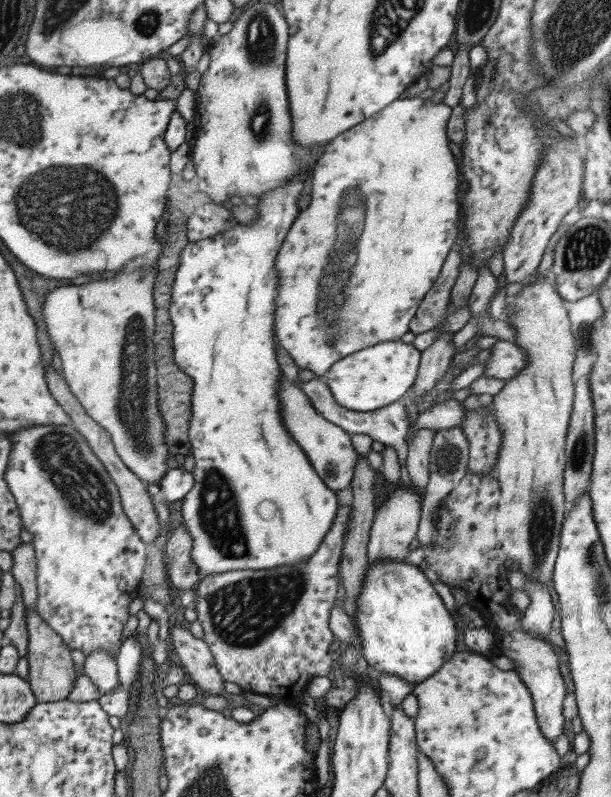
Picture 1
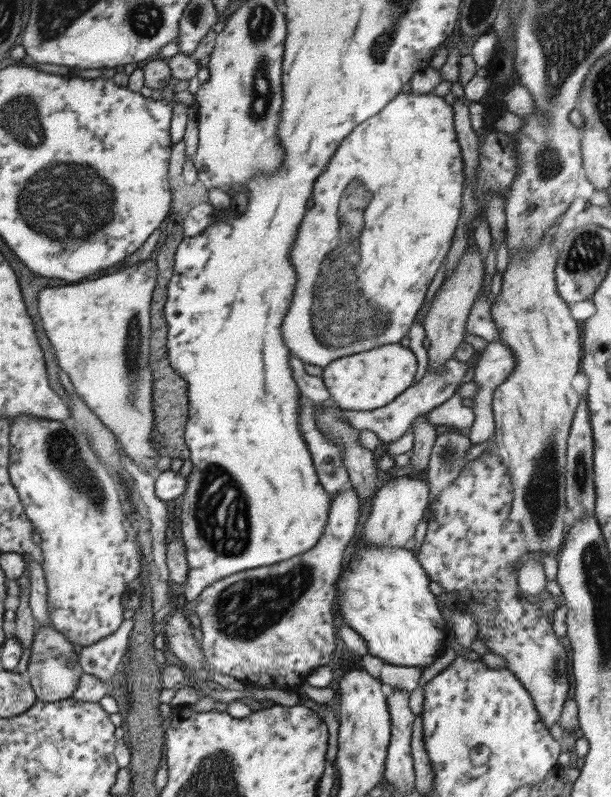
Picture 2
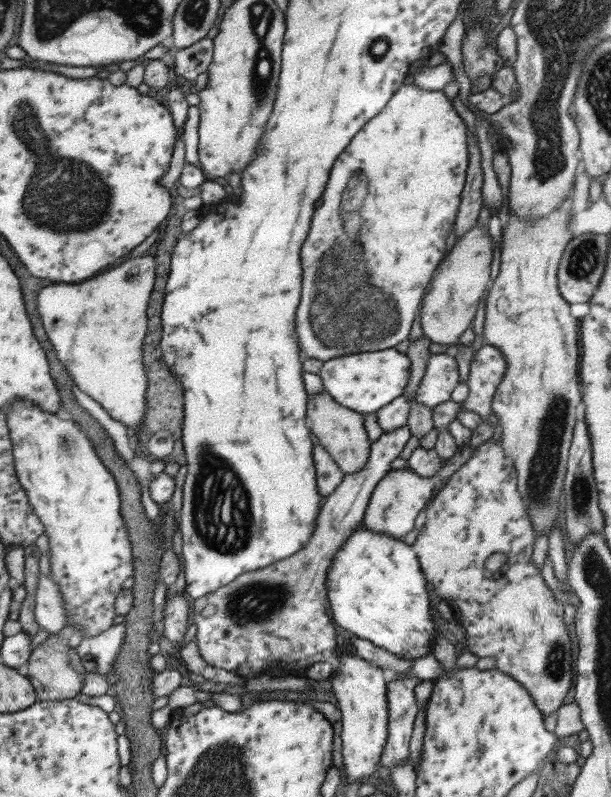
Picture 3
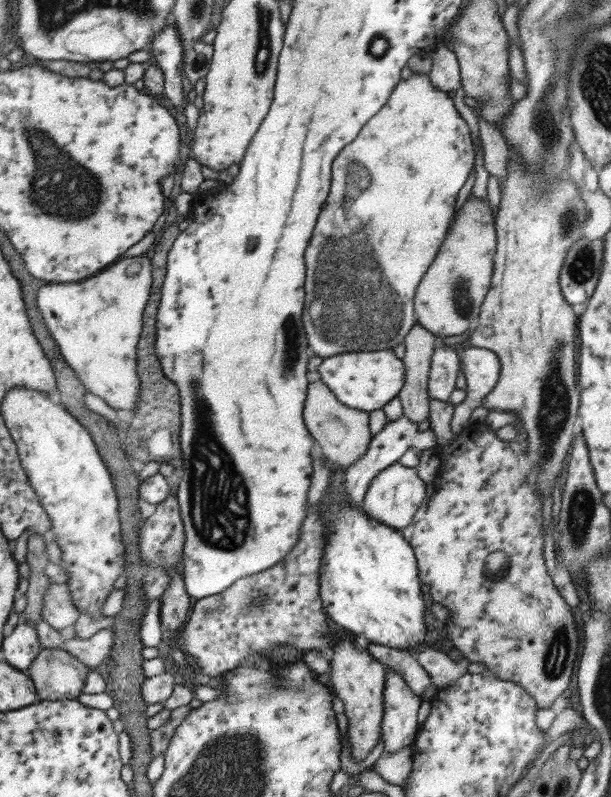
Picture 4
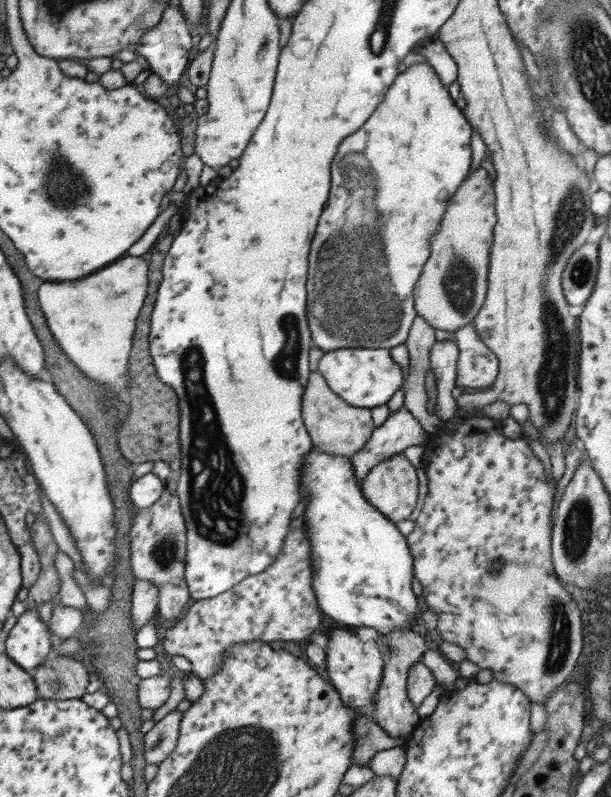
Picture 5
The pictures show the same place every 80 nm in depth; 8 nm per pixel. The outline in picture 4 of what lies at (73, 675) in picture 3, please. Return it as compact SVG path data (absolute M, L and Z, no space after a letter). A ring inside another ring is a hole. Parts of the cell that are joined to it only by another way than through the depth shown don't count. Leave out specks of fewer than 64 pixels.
M44 648L29 669L41 701L81 697L89 673L89 667L82 660L61 648Z

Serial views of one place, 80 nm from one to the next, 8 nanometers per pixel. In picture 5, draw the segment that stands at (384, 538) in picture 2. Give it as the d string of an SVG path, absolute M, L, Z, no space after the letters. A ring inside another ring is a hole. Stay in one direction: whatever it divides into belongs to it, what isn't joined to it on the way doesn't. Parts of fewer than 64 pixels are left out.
M402 452L397 453L372 466L360 484L360 489L367 502L393 524L407 519L415 506L415 502L417 502L418 481L415 469L405 459Z

